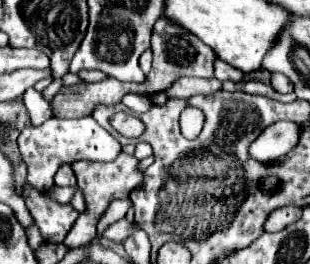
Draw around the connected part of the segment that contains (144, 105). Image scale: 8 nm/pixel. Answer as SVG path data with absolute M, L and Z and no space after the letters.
M127 93L127 95L123 97L122 103L134 112L139 113L148 111L152 106L150 97L134 93Z

